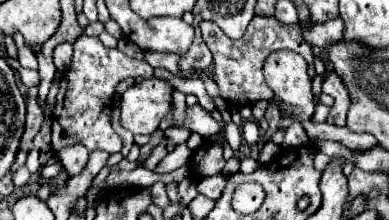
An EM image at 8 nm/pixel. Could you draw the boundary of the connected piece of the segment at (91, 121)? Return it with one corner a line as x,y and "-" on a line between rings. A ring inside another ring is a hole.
82,35
74,43
74,61
68,69
70,73
62,79
60,93
56,97
56,107
52,113
52,149
58,151
62,147
82,143
88,151
106,151
110,155
120,153
122,139
110,125
110,109
112,95
116,85
126,77
142,77
150,79
154,69
146,61
132,59
118,49
108,49
100,43
98,37

